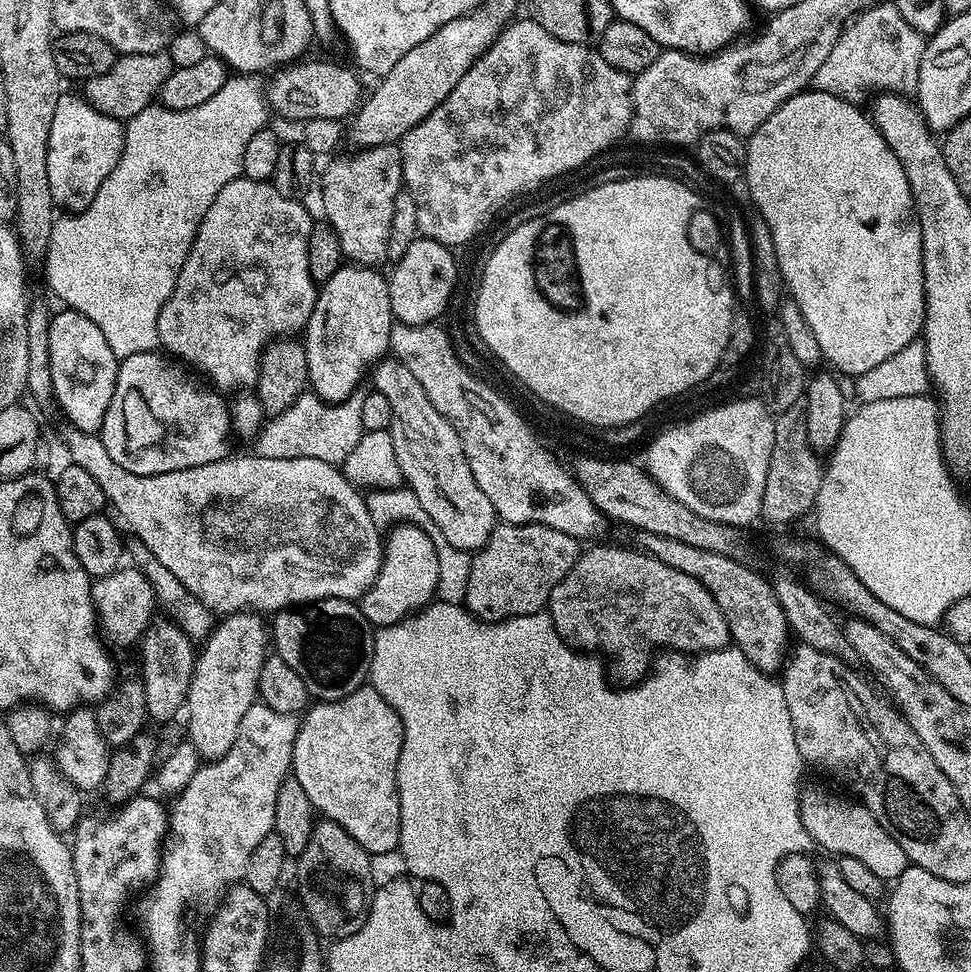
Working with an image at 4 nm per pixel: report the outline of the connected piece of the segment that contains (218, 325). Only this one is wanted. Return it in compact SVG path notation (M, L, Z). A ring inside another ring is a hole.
M241 174L226 182L214 202L210 202L210 210L200 220L194 242L182 262L178 282L156 315L159 347L189 369L205 372L200 374L220 390L248 390L255 385L264 347L271 340L303 333L318 291L316 280L310 278L310 262L306 262L314 217L296 198L278 194L267 179L247 180L246 176Z

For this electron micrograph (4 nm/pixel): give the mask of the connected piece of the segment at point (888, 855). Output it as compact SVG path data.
M812 784L801 787L800 790L800 813L802 814L802 826L806 826L806 834L810 834L813 845L818 849L825 848L825 853L839 858L858 858L858 862L878 874L886 882L895 882L901 874L910 866L906 850L898 846L898 842L870 814L868 807L839 791L831 792L828 788L819 788Z

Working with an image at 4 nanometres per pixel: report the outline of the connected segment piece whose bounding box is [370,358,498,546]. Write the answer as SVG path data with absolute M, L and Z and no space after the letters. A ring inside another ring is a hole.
M385 358L375 365L370 372L372 384L380 391L382 399L388 403L388 408L392 411L392 424L390 431L394 438L394 454L398 454L398 466L403 483L422 502L422 510L430 514L437 532L446 538L446 542L457 546L479 546L488 541L488 536L498 523L498 517L494 506L490 506L490 498L482 494L482 486L474 482L474 474L470 474L470 462L466 462L466 454L462 450L462 442L450 426L450 422L442 415L426 398L426 390L422 390L418 378L402 366L402 362L395 358Z

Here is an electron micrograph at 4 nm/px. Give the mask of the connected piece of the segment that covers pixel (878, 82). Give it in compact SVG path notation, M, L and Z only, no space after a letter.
M891 2L876 4L854 20L844 25L826 62L814 74L811 87L817 92L843 96L853 102L860 102L867 92L877 90L915 93L922 80L920 63L926 51L926 37L914 30L914 26L909 26Z

